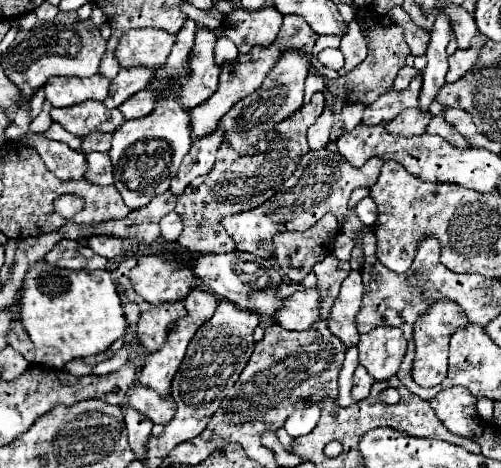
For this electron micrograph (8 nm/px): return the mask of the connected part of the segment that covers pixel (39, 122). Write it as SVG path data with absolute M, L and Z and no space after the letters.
M45 100L42 112L39 114L39 116L32 120L29 126L29 130L36 134L45 132L52 123L52 120L50 118L51 109L52 109L51 103Z

